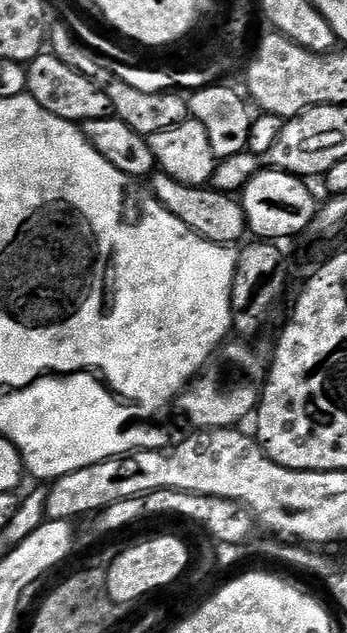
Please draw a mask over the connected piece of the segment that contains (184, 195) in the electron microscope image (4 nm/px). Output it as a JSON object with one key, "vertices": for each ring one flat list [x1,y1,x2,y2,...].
{"vertices":[[161,170,155,171,149,177,148,187,160,202,160,206,168,210,168,214,176,214,176,218,180,218,180,222,184,222,188,230,200,234,200,238,208,238,208,242,234,246,239,243,237,240,242,235,247,235,246,215,242,209,241,199,237,195,222,192,213,186,184,186,184,182,176,182,176,178]]}

